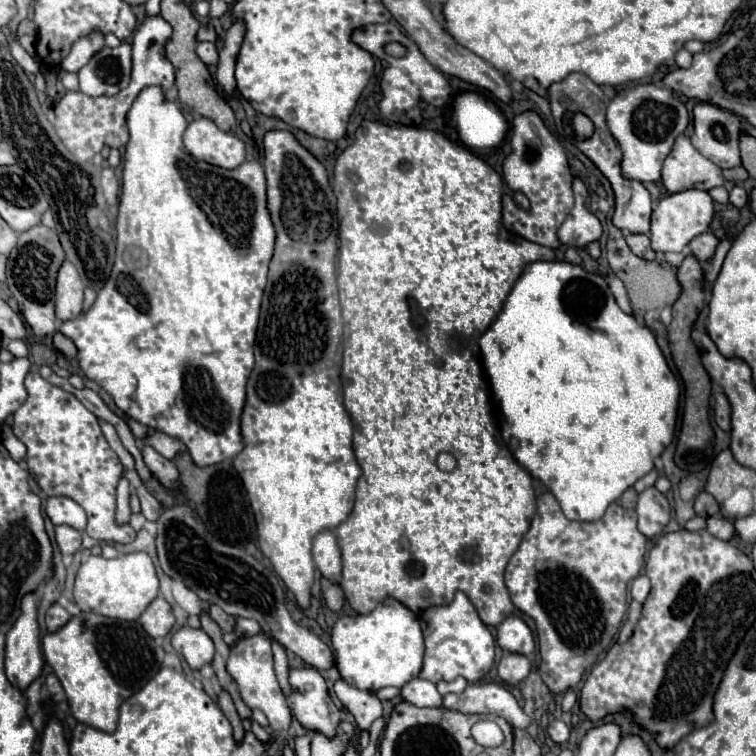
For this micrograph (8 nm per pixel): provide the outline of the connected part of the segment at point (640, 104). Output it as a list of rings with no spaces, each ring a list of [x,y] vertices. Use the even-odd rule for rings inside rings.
[[[640,84],[616,94],[606,108],[606,124],[622,150],[622,174],[640,182],[658,182],[662,162],[688,122],[686,106],[668,88]]]

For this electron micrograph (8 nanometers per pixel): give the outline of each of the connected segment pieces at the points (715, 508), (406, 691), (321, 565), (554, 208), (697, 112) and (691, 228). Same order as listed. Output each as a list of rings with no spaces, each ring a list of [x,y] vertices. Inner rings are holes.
[[[700,492],[700,494],[696,496],[694,508],[696,508],[696,514],[698,514],[698,516],[718,516],[718,512],[720,512],[718,502],[716,502],[708,492]]]
[[[412,678],[400,688],[400,698],[414,704],[414,706],[440,706],[442,696],[436,690],[436,686],[424,678]]]
[[[322,530],[312,544],[312,554],[314,554],[314,564],[332,582],[340,582],[340,570],[342,570],[342,558],[340,558],[340,548],[336,542],[334,532]]]
[[[526,110],[514,118],[510,146],[512,146],[512,152],[504,158],[504,164],[502,164],[504,180],[510,190],[520,190],[530,198],[530,212],[522,210],[514,202],[506,202],[504,226],[532,242],[540,242],[542,246],[548,246],[548,248],[558,248],[560,242],[558,242],[556,230],[560,228],[560,224],[566,220],[568,212],[574,206],[574,196],[572,196],[574,176],[568,168],[564,148],[544,126],[542,118],[532,110]]]
[[[696,104],[694,108],[694,134],[692,134],[692,146],[712,160],[720,168],[734,168],[740,164],[740,154],[736,154],[736,124],[730,124],[730,116],[720,116],[720,108],[712,104]]]
[[[684,190],[676,194],[666,194],[652,212],[652,226],[650,226],[650,240],[656,252],[682,252],[686,244],[708,230],[714,216],[712,198],[704,190]]]

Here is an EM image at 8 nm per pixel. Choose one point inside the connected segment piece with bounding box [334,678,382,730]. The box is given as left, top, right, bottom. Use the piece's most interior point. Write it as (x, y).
(365, 706)

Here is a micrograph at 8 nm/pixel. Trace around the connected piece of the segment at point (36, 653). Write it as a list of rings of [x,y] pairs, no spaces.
[[[36,594],[22,602],[22,616],[6,634],[6,676],[18,690],[26,690],[42,674],[40,630],[36,622]]]

